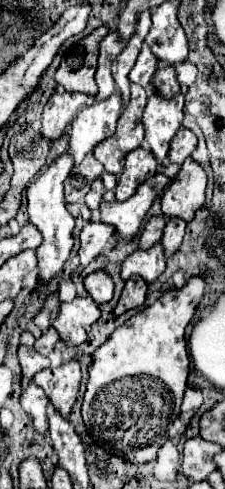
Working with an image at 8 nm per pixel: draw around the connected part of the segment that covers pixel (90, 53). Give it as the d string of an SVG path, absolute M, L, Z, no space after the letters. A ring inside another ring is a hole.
M99 27L63 55L63 61L55 73L55 81L63 89L97 95L97 83L95 83L97 49L107 33L109 27Z

